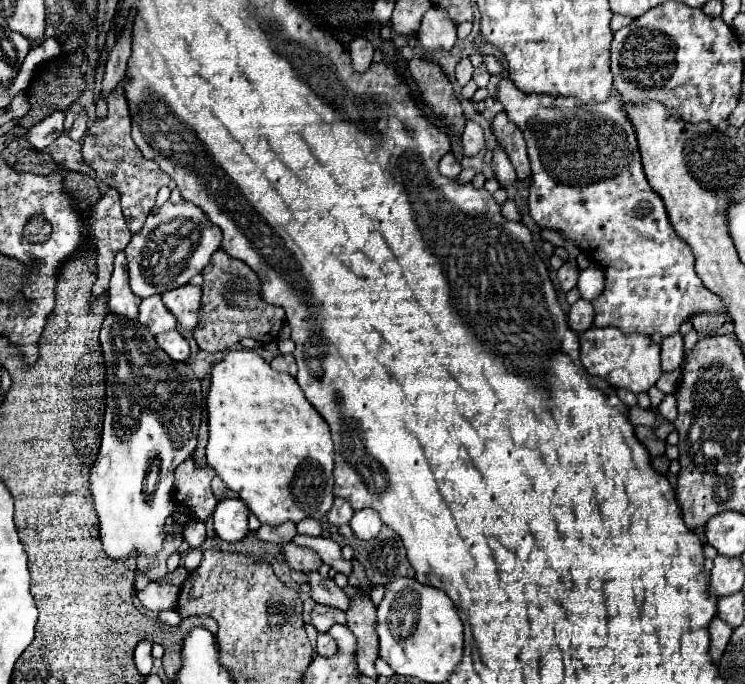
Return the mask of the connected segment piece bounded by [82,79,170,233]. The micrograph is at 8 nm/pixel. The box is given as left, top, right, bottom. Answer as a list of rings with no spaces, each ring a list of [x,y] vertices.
[[[124,79],[108,97],[108,117],[96,119],[96,123],[88,129],[82,143],[82,157],[96,171],[98,179],[102,179],[106,185],[116,187],[120,191],[126,223],[132,233],[138,233],[150,209],[154,207],[158,189],[162,185],[168,185],[170,177],[164,175],[160,169],[156,169],[152,161],[146,161],[130,137],[130,113],[124,97]]]

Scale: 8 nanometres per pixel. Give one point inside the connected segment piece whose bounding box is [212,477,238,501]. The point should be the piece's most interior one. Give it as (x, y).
(220, 490)

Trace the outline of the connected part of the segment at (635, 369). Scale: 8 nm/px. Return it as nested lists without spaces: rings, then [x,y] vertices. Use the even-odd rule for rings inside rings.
[[[590,327],[580,335],[580,359],[586,371],[606,379],[612,387],[632,393],[648,391],[662,375],[660,345],[646,335],[624,335],[616,327]]]

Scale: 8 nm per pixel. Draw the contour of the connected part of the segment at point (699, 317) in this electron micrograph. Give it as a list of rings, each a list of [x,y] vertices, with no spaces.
[[[712,313],[692,315],[692,325],[698,331],[698,335],[702,335],[702,337],[716,333],[716,329],[722,327],[722,323],[726,323],[726,317],[720,315],[720,313],[716,313],[716,315],[712,315]]]

